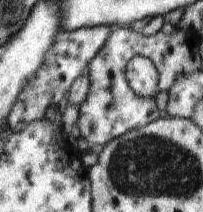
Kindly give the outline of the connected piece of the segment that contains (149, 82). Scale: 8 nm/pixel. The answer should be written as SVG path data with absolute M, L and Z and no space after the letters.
M132 57L125 69L126 80L133 93L141 97L156 97L158 86L158 71L149 58Z

